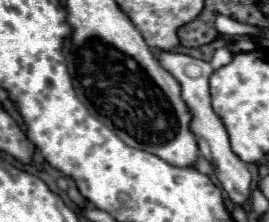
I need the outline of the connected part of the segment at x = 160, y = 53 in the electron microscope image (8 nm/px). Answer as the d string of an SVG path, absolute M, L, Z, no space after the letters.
M156 50L156 58L158 62L176 78L176 82L182 88L182 100L188 106L188 112L192 114L190 120L190 130L198 142L200 154L212 164L216 178L220 180L222 188L228 192L230 200L234 204L244 206L250 200L250 184L252 184L252 176L248 172L248 166L232 152L230 148L230 138L228 132L224 128L224 124L220 122L220 118L214 114L212 106L210 106L210 88L208 88L208 78L214 72L212 66L204 60L196 60L192 56L186 54L178 54L178 52L166 52L166 50Z

